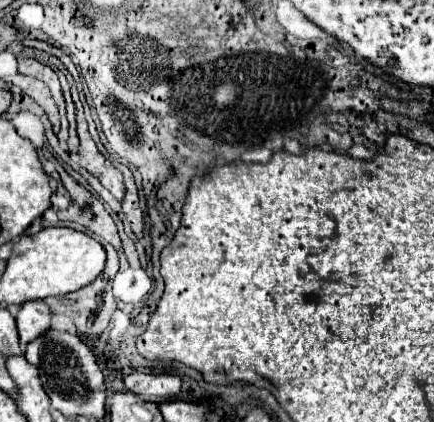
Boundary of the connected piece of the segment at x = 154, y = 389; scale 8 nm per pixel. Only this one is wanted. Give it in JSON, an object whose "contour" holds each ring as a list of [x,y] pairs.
{"contour":[[[131,371],[123,377],[125,387],[131,393],[149,397],[151,401],[167,401],[175,399],[181,391],[181,377],[173,373],[143,373],[143,371]]]}

